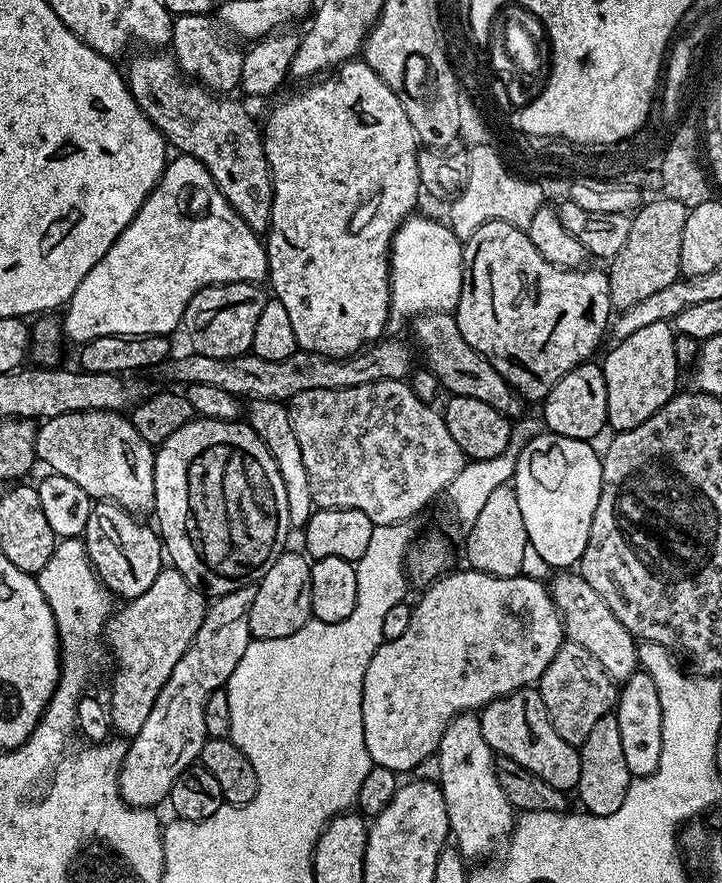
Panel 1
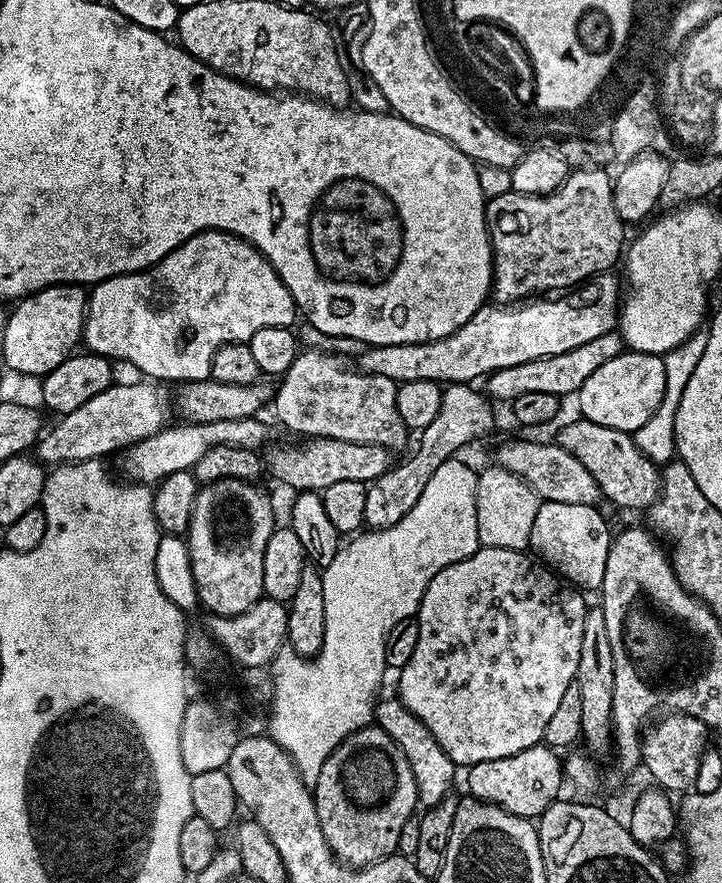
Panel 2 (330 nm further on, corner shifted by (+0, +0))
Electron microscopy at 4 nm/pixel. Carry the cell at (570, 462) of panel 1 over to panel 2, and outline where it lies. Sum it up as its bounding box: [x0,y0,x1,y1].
[528,500,614,590]

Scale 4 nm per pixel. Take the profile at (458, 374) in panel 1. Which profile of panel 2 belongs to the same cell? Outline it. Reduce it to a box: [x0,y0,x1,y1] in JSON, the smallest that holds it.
[554,419,662,510]

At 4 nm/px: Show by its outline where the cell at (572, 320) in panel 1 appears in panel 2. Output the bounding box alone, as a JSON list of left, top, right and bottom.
[484,168,626,302]

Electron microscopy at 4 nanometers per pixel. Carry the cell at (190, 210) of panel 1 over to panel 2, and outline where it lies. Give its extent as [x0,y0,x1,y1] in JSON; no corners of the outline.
[82,232,298,382]

